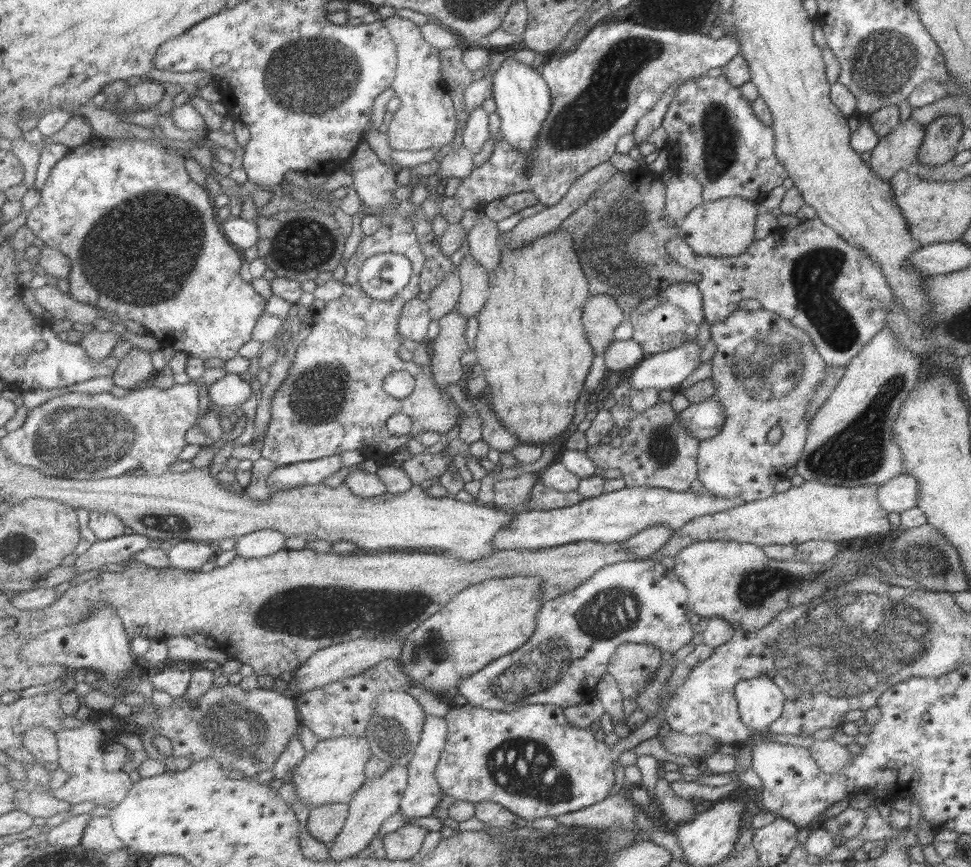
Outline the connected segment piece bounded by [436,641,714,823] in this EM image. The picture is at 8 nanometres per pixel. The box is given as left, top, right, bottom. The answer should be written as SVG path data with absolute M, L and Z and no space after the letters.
M701 641L693 651L679 660L659 695L659 706L655 717L647 719L641 724L641 727L630 731L625 738L618 738L613 743L613 749L609 749L604 741L597 741L589 728L571 726L563 707L541 703L525 706L513 712L499 712L468 703L462 706L452 705L445 715L450 735L446 750L443 750L442 759L437 767L437 780L446 794L454 797L457 801L469 801L475 804L481 801L497 802L511 812L526 818L529 823L537 818L545 818L545 816L555 819L570 812L583 810L609 795L614 781L612 762L617 762L618 756L623 750L633 750L639 742L656 736L657 728L663 724L664 720L662 706L666 704L672 690L684 681L688 672L697 663L708 657L713 651L713 646Z

